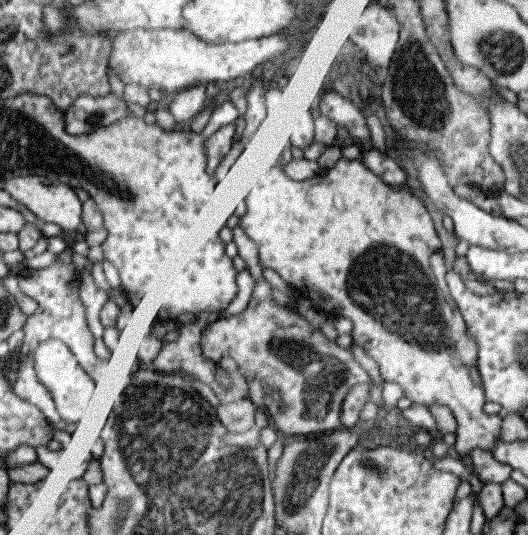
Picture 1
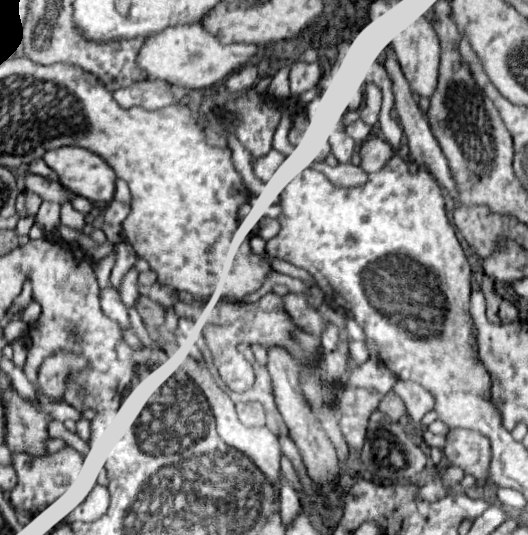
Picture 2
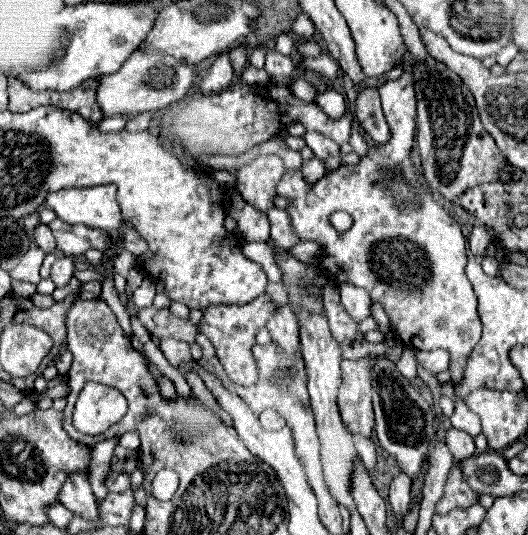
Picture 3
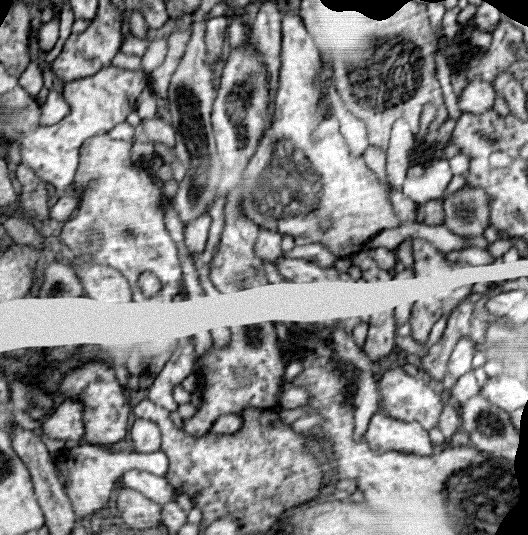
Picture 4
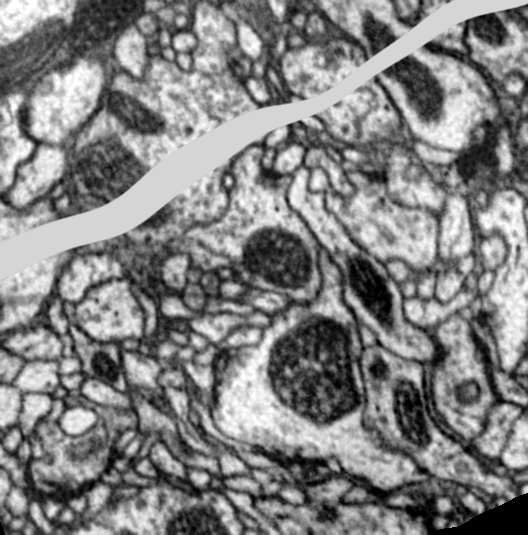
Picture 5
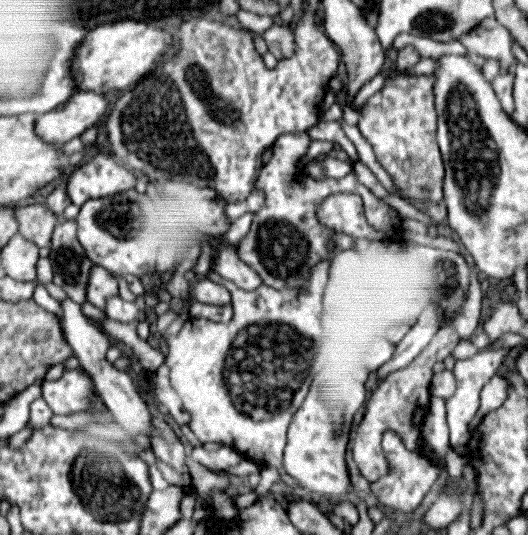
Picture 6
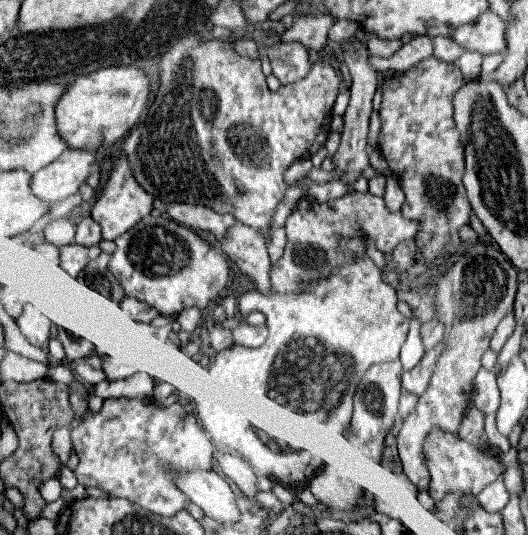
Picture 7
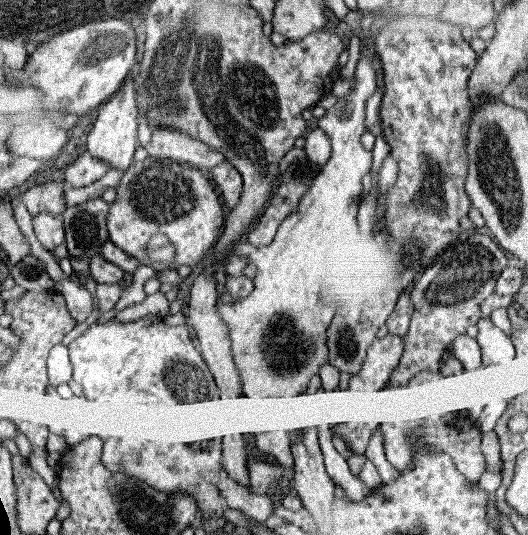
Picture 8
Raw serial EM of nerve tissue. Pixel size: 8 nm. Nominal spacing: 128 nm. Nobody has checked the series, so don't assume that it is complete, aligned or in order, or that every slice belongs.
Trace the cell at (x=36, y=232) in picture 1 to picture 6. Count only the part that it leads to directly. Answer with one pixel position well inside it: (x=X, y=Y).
(x=90, y=343)

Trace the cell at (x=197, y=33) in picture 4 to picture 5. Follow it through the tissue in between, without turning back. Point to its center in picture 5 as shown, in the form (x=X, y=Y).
(x=376, y=299)

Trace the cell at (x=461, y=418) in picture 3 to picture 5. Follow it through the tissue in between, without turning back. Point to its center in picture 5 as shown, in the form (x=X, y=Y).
(x=525, y=368)

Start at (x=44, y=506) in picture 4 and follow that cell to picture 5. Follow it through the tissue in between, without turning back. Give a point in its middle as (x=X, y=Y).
(x=442, y=100)

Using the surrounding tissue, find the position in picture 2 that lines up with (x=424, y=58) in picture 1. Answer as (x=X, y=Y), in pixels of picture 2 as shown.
(x=467, y=71)

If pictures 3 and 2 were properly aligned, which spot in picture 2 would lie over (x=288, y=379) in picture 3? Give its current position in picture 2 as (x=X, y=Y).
(x=272, y=384)

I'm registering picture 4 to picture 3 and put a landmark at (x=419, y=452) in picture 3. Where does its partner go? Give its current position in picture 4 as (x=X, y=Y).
(x=184, y=44)

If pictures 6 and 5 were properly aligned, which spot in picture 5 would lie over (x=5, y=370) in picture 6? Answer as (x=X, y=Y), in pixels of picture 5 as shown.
(x=67, y=467)

